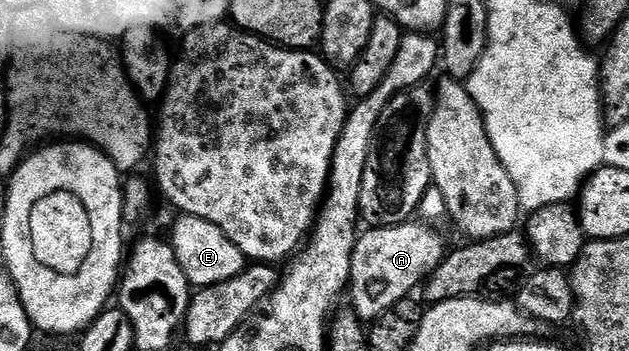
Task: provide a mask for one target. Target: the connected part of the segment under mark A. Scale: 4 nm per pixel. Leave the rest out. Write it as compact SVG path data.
M407 223L391 227L374 227L363 232L354 247L350 268L348 301L363 323L373 323L396 303L407 300L414 288L421 286L447 256L437 228L425 223Z

